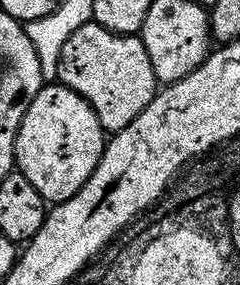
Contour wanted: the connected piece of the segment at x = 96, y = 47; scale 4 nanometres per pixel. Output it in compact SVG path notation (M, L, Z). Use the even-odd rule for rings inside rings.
M93 21L80 25L64 49L60 49L58 79L68 89L80 93L96 113L103 131L113 133L124 129L152 101L156 94L156 80L148 49L144 49L138 35L117 35Z

